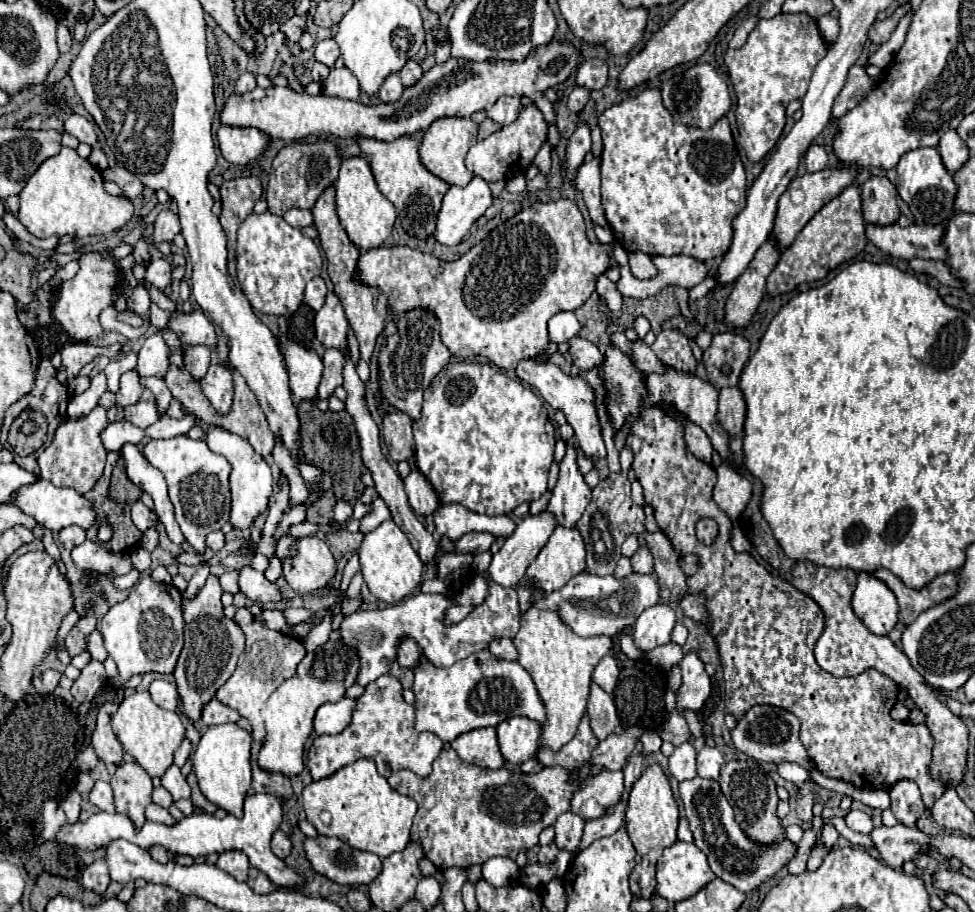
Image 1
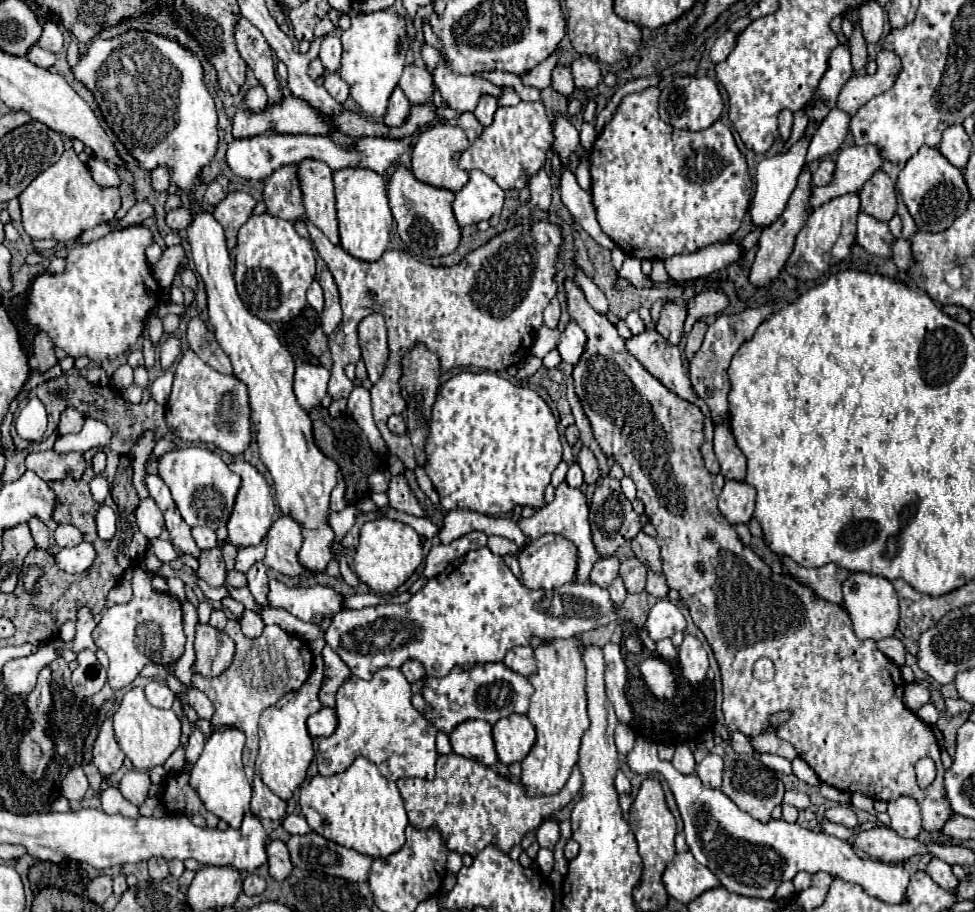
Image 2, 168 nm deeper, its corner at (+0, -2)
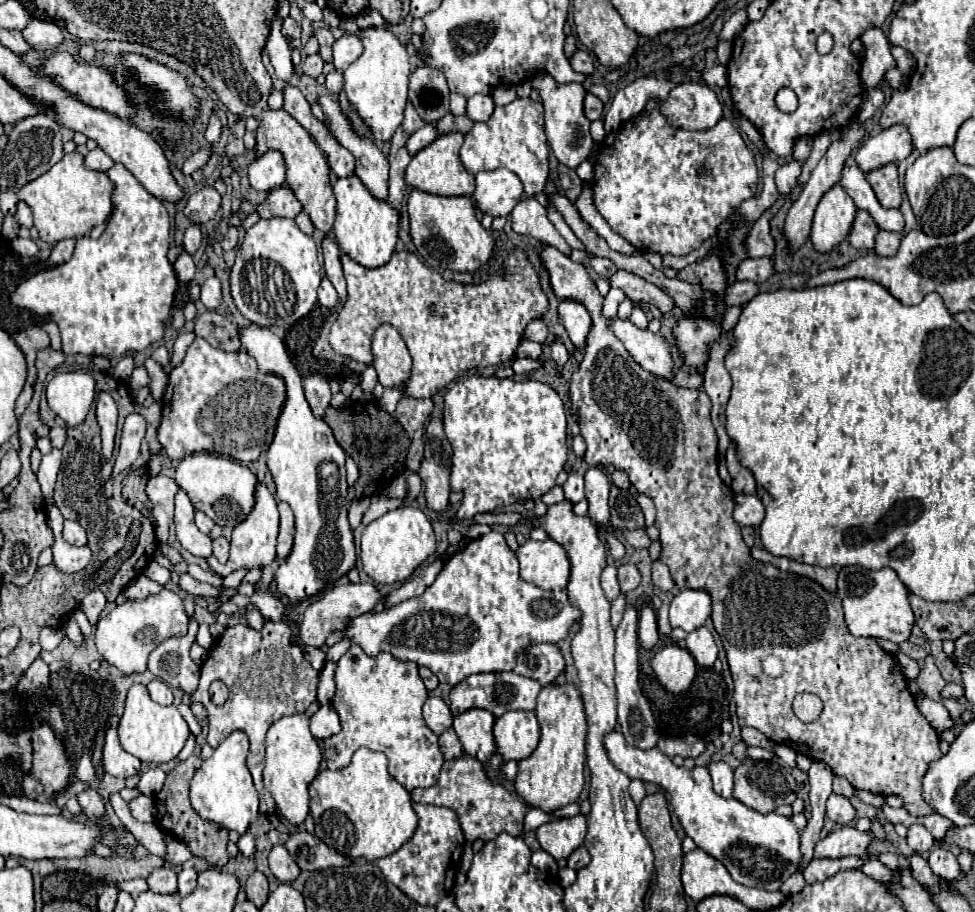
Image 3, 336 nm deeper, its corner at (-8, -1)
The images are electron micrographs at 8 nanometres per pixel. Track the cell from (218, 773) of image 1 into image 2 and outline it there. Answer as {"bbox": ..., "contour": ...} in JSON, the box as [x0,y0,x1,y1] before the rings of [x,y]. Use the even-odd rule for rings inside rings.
{"bbox":[190,729,250,829],"contour":[[[228,729],[224,733],[214,733],[206,739],[204,751],[196,761],[194,769],[190,771],[190,785],[202,799],[204,807],[224,819],[232,829],[238,829],[242,817],[250,805],[250,781],[246,779],[244,765],[242,765],[242,749],[246,737],[240,729]]]}

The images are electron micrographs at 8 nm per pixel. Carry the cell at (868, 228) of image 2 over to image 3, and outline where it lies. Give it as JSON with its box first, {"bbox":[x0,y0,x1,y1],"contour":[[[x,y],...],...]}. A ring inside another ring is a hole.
{"bbox":[846,210,878,250],"contour":[[[864,210],[856,212],[854,224],[850,228],[850,234],[846,236],[846,240],[854,246],[854,248],[864,248],[864,250],[874,250],[874,236],[878,232],[878,226],[874,224],[872,216]]]}

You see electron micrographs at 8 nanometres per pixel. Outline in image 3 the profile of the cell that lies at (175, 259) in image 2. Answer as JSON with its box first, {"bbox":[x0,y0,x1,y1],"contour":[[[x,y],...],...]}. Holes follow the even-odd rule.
{"bbox":[184,224,202,254],"contour":[[[192,224],[192,226],[186,230],[186,236],[184,236],[184,248],[186,248],[188,254],[194,254],[200,244],[202,244],[200,224]]]}

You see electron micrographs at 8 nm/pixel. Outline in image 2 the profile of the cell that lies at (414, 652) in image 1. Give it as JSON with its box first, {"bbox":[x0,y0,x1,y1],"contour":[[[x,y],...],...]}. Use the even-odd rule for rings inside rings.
{"bbox":[400,661,424,683],"contour":[[[406,661],[400,671],[404,673],[404,677],[412,683],[412,681],[418,681],[424,677],[424,665],[420,665],[420,661]]]}

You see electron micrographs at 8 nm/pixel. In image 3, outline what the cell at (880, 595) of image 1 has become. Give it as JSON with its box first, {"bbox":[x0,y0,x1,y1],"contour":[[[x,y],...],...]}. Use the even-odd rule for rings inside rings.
{"bbox":[838,566,914,644],"contour":[[[844,566],[838,574],[838,596],[844,606],[846,626],[854,636],[884,638],[894,644],[908,640],[914,626],[914,612],[908,602],[908,588],[892,568],[874,572],[862,566]]]}

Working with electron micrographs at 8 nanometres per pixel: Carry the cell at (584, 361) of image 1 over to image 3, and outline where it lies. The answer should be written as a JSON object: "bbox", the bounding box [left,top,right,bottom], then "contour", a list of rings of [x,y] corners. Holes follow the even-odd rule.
{"bbox":[558,300,592,348],"contour":[[[560,300],[558,304],[558,322],[564,326],[568,332],[570,340],[574,342],[576,348],[582,348],[586,344],[586,336],[592,324],[592,318],[584,304],[576,300]]]}

